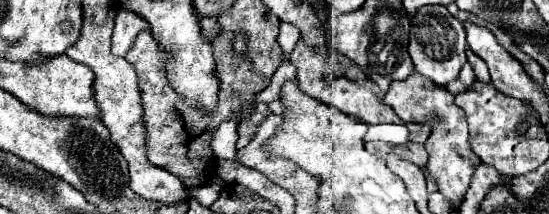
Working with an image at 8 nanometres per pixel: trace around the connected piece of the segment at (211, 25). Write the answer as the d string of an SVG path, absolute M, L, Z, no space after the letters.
M198 16L198 18L200 18L200 26L202 26L202 34L204 34L204 38L212 40L212 38L218 34L216 18L204 18L204 16Z

